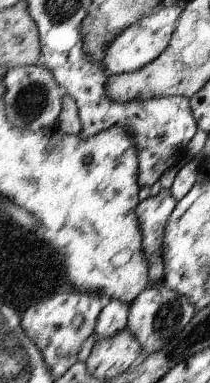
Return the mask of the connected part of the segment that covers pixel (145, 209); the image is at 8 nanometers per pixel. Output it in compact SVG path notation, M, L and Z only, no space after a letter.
M161 188L157 195L150 195L139 202L136 212L143 236L144 256L150 259L149 277L152 284L163 277L162 241L164 229L178 201L171 195L169 188Z

